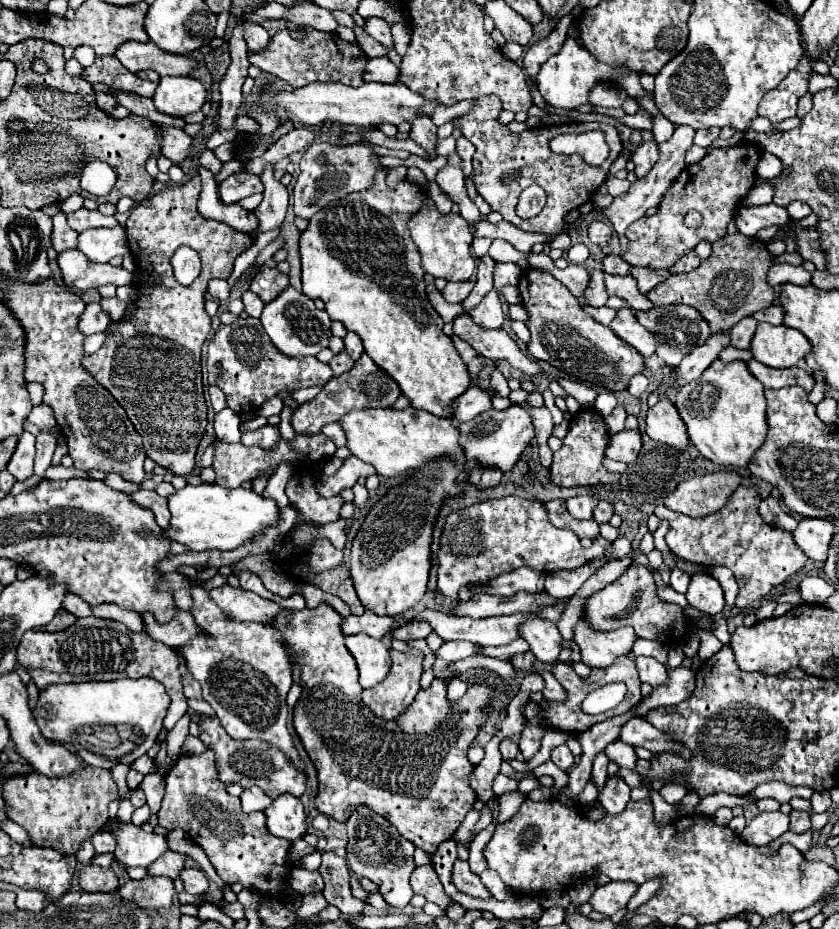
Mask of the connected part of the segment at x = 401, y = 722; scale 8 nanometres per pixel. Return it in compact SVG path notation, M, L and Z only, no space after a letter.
M321 603L315 609L287 611L277 615L275 623L287 639L287 651L293 659L293 673L303 687L303 695L293 709L293 729L301 737L307 753L315 755L315 767L319 777L319 789L315 807L319 813L347 823L355 807L365 805L377 811L415 847L435 853L441 841L447 841L459 829L463 817L471 811L477 795L469 787L469 773L473 765L467 761L467 749L477 737L479 729L487 723L487 705L495 695L495 689L487 683L473 683L459 701L447 699L447 681L435 677L427 689L421 689L415 701L393 721L383 721L373 715L361 703L359 671L345 647L345 635L341 635L341 615L329 605Z

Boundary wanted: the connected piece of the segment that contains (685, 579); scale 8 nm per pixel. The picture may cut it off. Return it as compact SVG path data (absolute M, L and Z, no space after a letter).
M673 569L673 571L671 571L671 581L669 581L669 585L671 585L677 593L687 593L689 581L691 581L689 573L685 573L685 571L681 571L681 569Z

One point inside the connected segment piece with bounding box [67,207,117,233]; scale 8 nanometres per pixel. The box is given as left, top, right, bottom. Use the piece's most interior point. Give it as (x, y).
(83, 219)

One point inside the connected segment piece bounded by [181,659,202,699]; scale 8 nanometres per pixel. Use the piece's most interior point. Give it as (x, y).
(192, 688)

